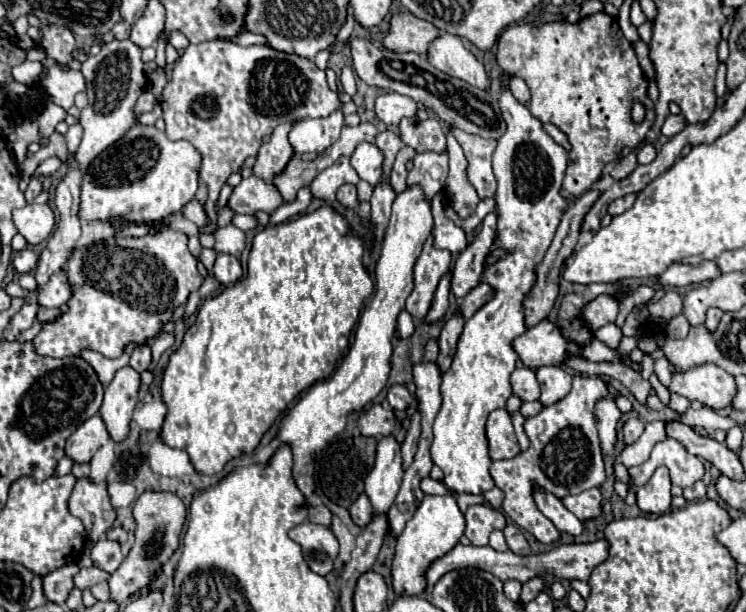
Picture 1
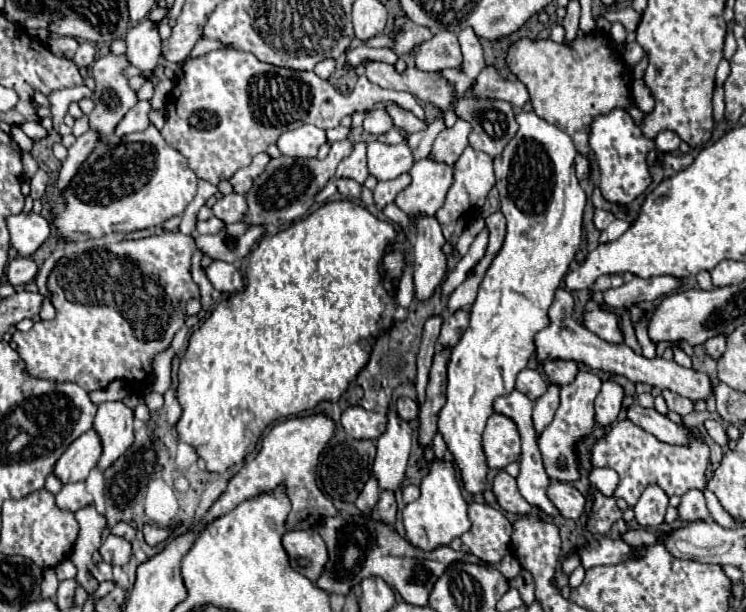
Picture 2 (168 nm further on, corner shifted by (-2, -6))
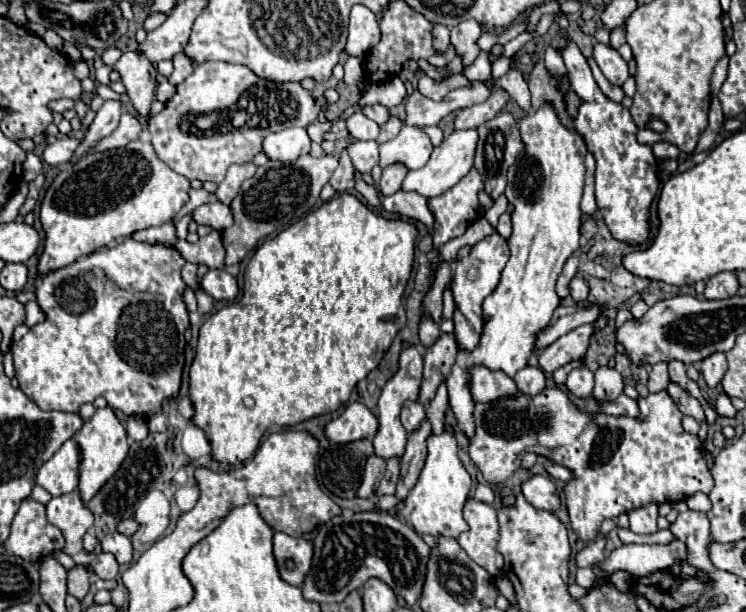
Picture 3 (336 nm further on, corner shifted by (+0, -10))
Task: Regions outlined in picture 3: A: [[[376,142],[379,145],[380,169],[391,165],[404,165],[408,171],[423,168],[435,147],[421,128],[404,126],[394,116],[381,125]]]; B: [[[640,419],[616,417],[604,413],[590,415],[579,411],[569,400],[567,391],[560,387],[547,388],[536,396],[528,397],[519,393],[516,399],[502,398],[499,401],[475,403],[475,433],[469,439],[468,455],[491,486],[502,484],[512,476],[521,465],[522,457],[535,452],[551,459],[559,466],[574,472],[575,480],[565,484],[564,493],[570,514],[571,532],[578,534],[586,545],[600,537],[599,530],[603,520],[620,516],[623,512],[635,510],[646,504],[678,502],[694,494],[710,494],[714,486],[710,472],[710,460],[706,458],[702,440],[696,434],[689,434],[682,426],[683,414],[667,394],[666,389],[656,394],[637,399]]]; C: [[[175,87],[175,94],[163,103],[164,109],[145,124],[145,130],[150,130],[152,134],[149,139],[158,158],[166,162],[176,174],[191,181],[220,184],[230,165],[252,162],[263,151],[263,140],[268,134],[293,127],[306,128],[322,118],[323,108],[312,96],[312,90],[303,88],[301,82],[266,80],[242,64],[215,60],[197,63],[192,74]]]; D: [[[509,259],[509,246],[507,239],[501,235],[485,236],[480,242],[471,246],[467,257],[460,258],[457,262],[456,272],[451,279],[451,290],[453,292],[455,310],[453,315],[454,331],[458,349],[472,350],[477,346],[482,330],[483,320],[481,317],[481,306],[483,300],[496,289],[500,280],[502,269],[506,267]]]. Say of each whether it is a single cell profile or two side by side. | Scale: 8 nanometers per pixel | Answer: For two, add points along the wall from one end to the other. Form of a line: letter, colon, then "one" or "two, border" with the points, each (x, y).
A: two, border (403, 125), (394, 137), (379, 145)
B: one
C: one
D: one

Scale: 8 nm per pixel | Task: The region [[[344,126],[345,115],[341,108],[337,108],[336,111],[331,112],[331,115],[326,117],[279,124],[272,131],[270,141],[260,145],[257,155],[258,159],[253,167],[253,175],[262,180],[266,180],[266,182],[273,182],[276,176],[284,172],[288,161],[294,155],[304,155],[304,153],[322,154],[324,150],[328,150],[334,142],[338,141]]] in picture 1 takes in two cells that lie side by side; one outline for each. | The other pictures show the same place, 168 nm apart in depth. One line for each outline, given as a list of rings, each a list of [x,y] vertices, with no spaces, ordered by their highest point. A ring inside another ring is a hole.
[[[341,108],[326,117],[296,121],[288,134],[289,144],[295,155],[322,154],[338,141],[344,126],[345,115]]]
[[[296,121],[279,124],[272,131],[270,141],[260,145],[258,159],[253,167],[254,176],[266,182],[273,182],[276,176],[284,172],[288,161],[295,155],[288,138],[295,124]]]

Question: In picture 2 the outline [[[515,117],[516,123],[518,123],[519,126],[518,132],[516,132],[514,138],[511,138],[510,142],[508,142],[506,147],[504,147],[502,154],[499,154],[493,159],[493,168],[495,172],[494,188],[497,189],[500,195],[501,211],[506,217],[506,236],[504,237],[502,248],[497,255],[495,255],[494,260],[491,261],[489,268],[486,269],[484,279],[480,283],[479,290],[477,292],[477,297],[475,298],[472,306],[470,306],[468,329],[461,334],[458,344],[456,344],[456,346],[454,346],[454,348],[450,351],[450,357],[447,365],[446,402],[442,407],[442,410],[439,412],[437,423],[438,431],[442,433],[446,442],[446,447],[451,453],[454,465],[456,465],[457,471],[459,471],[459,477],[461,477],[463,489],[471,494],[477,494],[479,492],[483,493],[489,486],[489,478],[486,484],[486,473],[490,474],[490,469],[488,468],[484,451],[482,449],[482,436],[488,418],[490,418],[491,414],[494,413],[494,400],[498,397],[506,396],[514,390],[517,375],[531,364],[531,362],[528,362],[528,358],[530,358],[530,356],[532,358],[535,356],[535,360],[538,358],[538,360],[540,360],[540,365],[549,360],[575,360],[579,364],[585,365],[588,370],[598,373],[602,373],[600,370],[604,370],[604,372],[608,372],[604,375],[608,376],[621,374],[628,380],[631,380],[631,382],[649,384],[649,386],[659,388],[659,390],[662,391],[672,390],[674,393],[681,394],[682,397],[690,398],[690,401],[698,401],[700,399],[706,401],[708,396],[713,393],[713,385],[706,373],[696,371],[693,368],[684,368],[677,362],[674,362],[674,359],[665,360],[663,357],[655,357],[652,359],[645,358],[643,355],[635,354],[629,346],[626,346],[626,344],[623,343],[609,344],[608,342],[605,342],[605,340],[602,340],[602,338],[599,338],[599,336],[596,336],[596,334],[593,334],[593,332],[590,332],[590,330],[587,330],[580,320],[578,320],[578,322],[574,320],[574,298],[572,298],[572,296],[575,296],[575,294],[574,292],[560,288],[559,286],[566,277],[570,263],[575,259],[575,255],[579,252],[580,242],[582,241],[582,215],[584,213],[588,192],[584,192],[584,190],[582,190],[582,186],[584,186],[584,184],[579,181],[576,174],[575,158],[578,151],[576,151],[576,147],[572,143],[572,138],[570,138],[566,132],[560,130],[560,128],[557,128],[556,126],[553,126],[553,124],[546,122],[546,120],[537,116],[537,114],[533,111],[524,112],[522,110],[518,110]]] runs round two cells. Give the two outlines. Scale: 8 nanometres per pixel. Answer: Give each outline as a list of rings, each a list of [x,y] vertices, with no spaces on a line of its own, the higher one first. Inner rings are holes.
[[[518,110],[516,112],[516,123],[518,123],[518,132],[516,132],[514,138],[511,138],[510,142],[504,147],[502,154],[496,156],[493,159],[493,168],[495,172],[495,189],[497,189],[500,195],[501,211],[506,217],[507,229],[506,236],[504,237],[503,246],[500,251],[495,255],[494,260],[491,261],[489,268],[486,269],[484,274],[484,279],[480,283],[479,290],[477,292],[477,297],[475,298],[472,306],[470,306],[469,314],[469,326],[468,329],[461,334],[458,344],[450,351],[450,357],[448,359],[447,365],[447,392],[446,392],[446,402],[439,412],[438,417],[438,431],[442,433],[442,436],[446,442],[446,447],[451,453],[451,457],[456,465],[457,471],[459,471],[459,477],[461,477],[461,483],[463,483],[463,489],[471,494],[477,494],[479,492],[485,492],[489,486],[489,478],[486,484],[486,473],[490,474],[490,469],[486,463],[486,458],[484,451],[482,449],[482,436],[491,414],[494,413],[494,400],[501,396],[506,396],[514,390],[516,377],[530,366],[531,362],[528,362],[530,356],[534,358],[535,356],[535,344],[534,337],[540,330],[546,328],[550,324],[549,318],[549,308],[554,303],[555,291],[560,286],[560,283],[565,279],[567,270],[570,266],[572,260],[575,259],[575,255],[579,252],[580,242],[582,241],[582,231],[583,222],[582,215],[584,213],[584,208],[586,205],[586,198],[588,192],[582,190],[584,184],[579,181],[576,174],[575,158],[578,154],[576,147],[572,143],[572,138],[566,134],[560,128],[553,126],[546,122],[536,113],[524,112]]]
[[[558,287],[555,291],[554,303],[549,308],[550,324],[540,330],[534,337],[535,360],[538,358],[539,364],[546,363],[549,360],[575,360],[583,364],[588,370],[602,373],[604,375],[622,375],[634,383],[649,384],[649,386],[659,388],[659,390],[672,390],[672,392],[681,394],[682,397],[690,398],[690,401],[705,400],[713,393],[713,385],[706,373],[694,370],[693,368],[684,368],[677,362],[665,360],[663,357],[652,359],[638,355],[626,346],[626,344],[609,344],[587,330],[585,325],[578,320],[574,320],[574,292]]]

